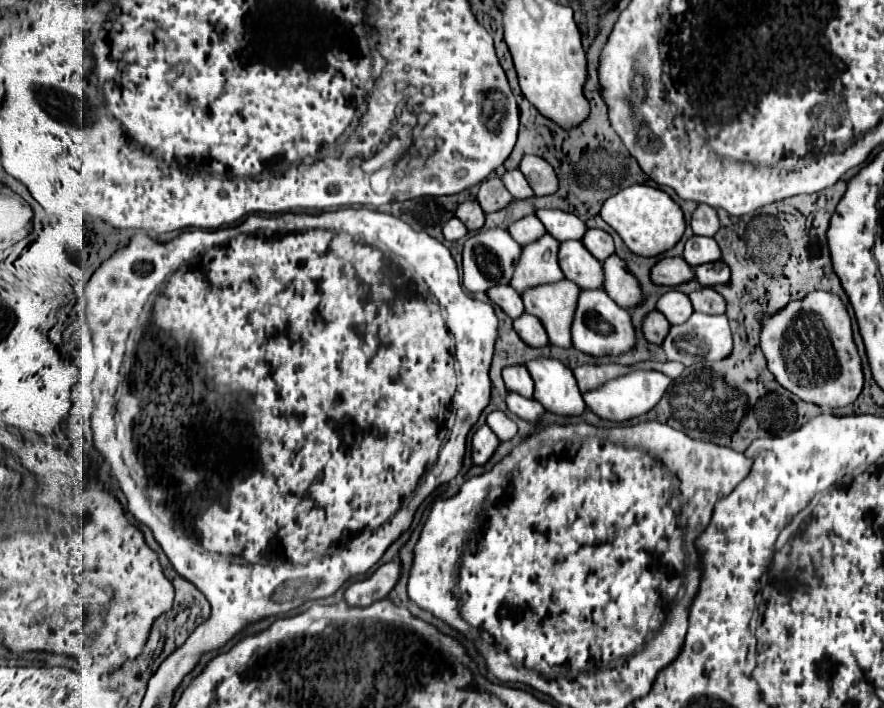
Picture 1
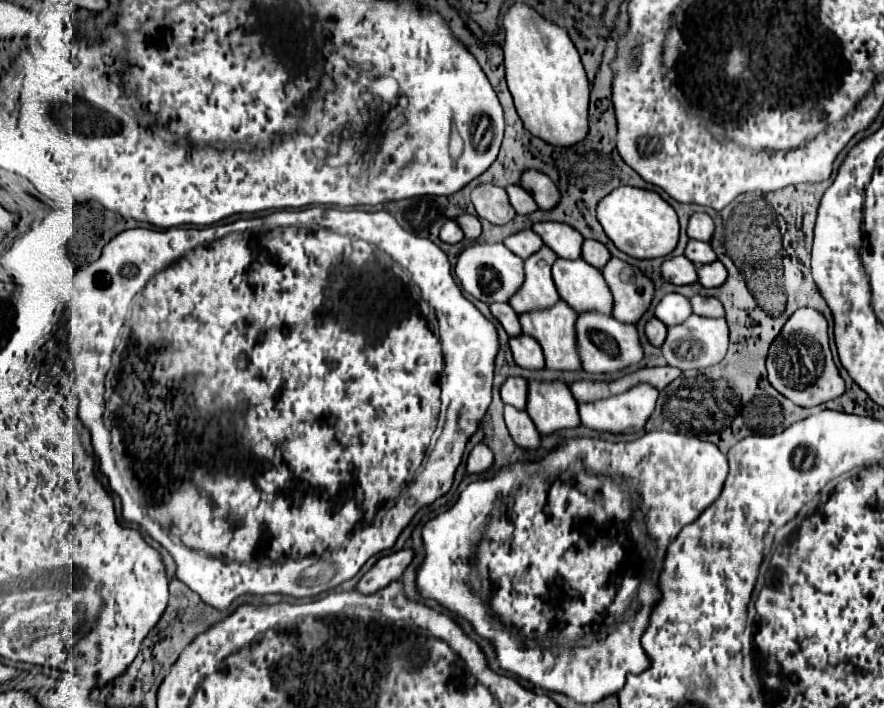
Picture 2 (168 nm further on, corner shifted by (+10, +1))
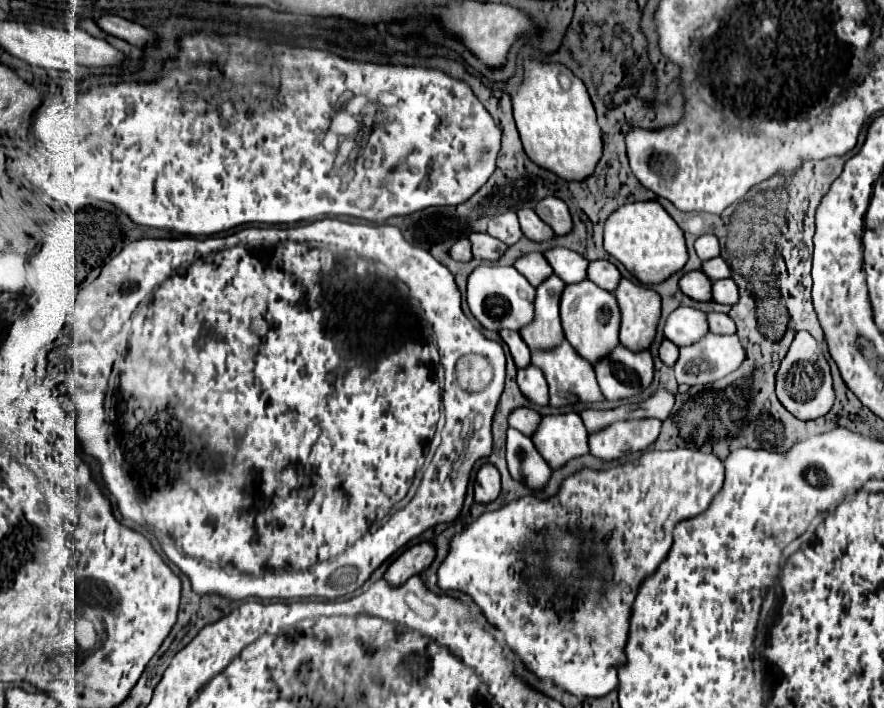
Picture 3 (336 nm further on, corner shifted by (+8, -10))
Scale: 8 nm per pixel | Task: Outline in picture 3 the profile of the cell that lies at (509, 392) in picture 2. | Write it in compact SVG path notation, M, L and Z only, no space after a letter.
M521 407L521 409L515 409L511 415L509 415L509 425L515 427L517 431L521 431L523 435L531 437L535 433L535 429L539 427L539 413L533 411L533 409L527 409L527 407Z

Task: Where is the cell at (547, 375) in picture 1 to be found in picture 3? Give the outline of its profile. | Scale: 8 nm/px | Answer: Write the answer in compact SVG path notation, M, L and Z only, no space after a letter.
M575 413L543 417L531 439L551 469L559 469L567 461L589 453L587 429Z

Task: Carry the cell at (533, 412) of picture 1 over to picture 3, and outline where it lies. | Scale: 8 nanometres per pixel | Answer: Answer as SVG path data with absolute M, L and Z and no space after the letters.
M517 429L507 431L507 467L515 481L525 483L533 491L543 491L551 477L551 467L543 463L533 441Z

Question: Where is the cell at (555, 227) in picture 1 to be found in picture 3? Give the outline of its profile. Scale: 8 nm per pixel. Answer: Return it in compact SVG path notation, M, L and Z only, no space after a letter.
M555 247L545 253L545 259L553 267L553 273L561 277L567 285L581 283L583 279L587 279L589 261L581 259L581 255L577 255L575 251L569 251L565 247Z

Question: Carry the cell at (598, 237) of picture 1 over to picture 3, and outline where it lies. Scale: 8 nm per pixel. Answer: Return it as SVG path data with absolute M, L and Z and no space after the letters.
M593 261L593 263L589 263L589 271L587 273L589 273L589 279L597 287L601 287L605 291L611 291L611 293L617 289L619 279L621 279L619 269L609 261Z

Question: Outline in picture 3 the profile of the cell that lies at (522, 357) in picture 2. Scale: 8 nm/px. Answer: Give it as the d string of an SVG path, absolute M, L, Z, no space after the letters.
M529 365L527 369L519 369L517 371L517 383L521 393L535 405L545 407L549 403L549 395L547 395L547 381L541 373L541 369Z

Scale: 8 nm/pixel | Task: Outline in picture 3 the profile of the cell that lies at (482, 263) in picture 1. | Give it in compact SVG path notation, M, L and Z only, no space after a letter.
M479 265L467 281L467 303L473 317L489 331L499 333L501 329L521 331L535 317L535 289L515 267Z

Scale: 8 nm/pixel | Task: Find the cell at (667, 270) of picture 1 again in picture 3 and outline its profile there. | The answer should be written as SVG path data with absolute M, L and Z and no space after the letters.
M689 271L679 281L681 291L695 301L711 301L713 299L711 285L713 283L709 281L709 277L703 271Z

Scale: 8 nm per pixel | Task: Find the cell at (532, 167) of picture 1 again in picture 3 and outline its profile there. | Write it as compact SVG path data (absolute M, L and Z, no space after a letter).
M549 197L543 199L541 203L537 203L535 213L557 233L557 235L569 235L573 231L573 221L569 215L569 209L565 207L565 203L557 197Z

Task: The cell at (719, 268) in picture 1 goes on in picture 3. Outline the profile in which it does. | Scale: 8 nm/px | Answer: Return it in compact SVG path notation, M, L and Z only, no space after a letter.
M721 279L713 283L713 301L723 305L737 305L739 289L733 279Z

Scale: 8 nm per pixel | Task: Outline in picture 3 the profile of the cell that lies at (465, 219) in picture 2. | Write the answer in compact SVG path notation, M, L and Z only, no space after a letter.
M473 233L473 235L469 235L469 241L473 243L473 257L481 259L481 261L497 261L507 251L505 243L493 239L487 233Z

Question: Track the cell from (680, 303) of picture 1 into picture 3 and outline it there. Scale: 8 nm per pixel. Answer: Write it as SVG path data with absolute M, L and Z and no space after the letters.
M693 307L675 309L665 325L665 337L677 347L687 347L703 339L709 331L707 313Z

